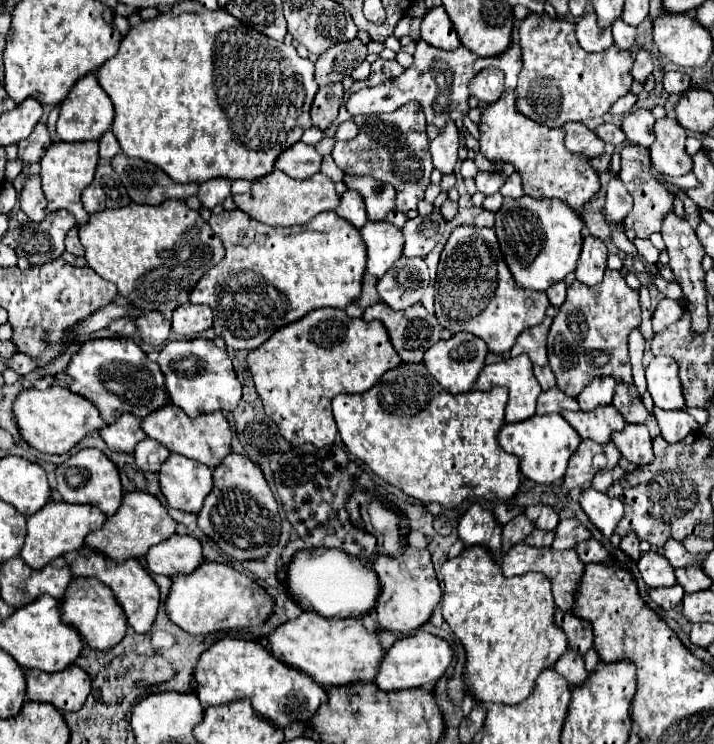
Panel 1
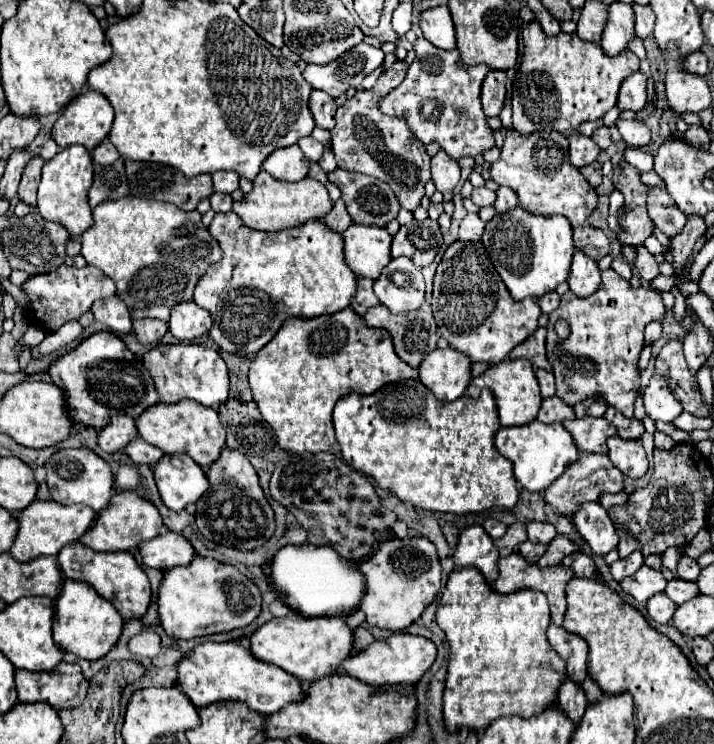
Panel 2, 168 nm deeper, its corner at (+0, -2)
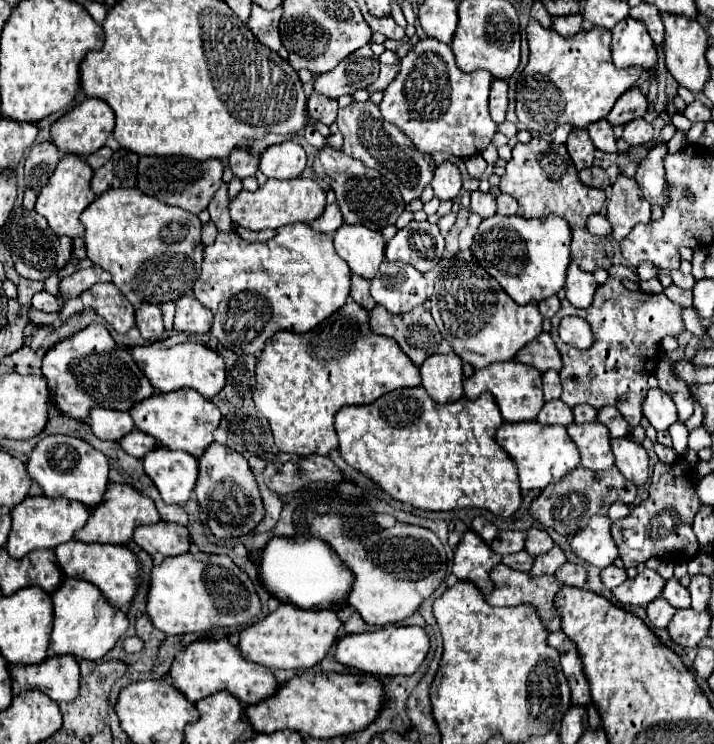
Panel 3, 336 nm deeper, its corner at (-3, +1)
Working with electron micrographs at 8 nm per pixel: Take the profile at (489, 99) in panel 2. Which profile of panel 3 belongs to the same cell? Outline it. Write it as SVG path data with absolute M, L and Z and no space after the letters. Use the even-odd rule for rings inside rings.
M492 81L490 89L490 117L494 123L502 123L506 119L508 107L508 85L506 81Z

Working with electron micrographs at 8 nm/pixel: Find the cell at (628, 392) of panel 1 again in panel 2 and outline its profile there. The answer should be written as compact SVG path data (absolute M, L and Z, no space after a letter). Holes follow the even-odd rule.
M607 408L605 412L605 418L617 428L617 436L625 438L625 440L635 440L635 438L641 438L641 434L645 432L645 426L643 422L639 422L637 418L627 418L623 416L617 408Z

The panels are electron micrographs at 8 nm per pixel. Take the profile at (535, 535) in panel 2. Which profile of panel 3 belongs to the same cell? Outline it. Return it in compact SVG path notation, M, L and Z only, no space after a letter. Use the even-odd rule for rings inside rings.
M530 529L528 535L526 535L526 551L532 555L532 557L538 557L538 555L544 555L548 553L550 549L554 547L552 539L548 537L548 533L544 529Z

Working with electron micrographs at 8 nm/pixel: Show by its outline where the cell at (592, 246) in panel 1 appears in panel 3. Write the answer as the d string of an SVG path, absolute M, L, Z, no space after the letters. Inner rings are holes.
M574 261L568 267L568 277L566 277L566 299L578 307L586 309L592 305L592 297L596 291L596 281L592 273L584 273Z

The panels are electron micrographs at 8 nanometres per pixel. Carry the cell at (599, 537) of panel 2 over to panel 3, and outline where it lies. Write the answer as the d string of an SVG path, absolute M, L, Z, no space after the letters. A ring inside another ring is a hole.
M592 517L592 521L588 523L588 529L582 529L570 541L570 549L582 561L598 569L612 565L618 553L616 553L616 543L612 543L608 517Z

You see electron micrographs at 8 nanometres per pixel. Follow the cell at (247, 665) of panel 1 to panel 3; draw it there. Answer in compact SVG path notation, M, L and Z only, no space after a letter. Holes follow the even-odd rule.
M228 639L218 641L194 641L184 651L180 651L170 667L170 679L172 685L186 695L188 701L196 703L212 693L228 691L232 693L242 705L254 705L260 703L266 697L272 697L276 693L278 683L274 679L274 673L270 669L264 669L262 665L252 665L250 661L244 661L240 657L240 651L228 643Z

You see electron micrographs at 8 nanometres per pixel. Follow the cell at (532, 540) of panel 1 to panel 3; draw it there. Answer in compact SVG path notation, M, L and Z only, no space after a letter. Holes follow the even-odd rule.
M520 551L520 553L516 553L516 555L502 557L502 563L504 563L504 565L508 565L508 567L512 567L512 569L516 569L516 571L524 571L524 573L532 567L532 561L534 561L534 557L528 555L528 553L524 553L524 551Z

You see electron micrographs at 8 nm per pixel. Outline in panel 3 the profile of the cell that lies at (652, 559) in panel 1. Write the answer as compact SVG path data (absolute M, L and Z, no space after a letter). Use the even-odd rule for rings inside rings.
M644 569L638 573L634 579L626 579L622 585L618 585L612 595L622 603L622 605L640 605L646 607L650 601L654 601L664 587L664 579L652 571Z

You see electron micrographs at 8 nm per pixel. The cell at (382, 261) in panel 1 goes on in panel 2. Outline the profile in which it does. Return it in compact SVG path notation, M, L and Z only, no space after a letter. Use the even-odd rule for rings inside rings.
M353 224L343 232L345 260L357 276L377 280L381 270L391 262L391 234L387 228Z

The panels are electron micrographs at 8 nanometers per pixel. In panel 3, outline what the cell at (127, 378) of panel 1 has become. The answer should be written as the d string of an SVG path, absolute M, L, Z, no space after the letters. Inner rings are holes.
M100 323L88 325L76 335L52 345L42 359L42 375L48 381L54 407L78 421L86 419L88 409L94 405L102 409L128 411L132 405L154 393L150 381L132 361L132 353L128 349L118 349L108 329Z

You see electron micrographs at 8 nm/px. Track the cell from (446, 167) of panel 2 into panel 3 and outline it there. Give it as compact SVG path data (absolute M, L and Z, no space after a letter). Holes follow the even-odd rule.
M444 161L442 165L438 165L436 173L434 173L434 179L432 179L432 189L434 189L434 195L440 201L456 199L460 189L462 189L458 167L450 161Z

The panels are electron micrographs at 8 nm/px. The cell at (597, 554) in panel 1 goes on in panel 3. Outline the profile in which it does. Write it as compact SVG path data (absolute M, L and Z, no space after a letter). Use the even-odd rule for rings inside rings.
M566 563L556 571L556 579L562 585L572 585L572 587L584 587L586 585L586 569L582 565L572 565Z

